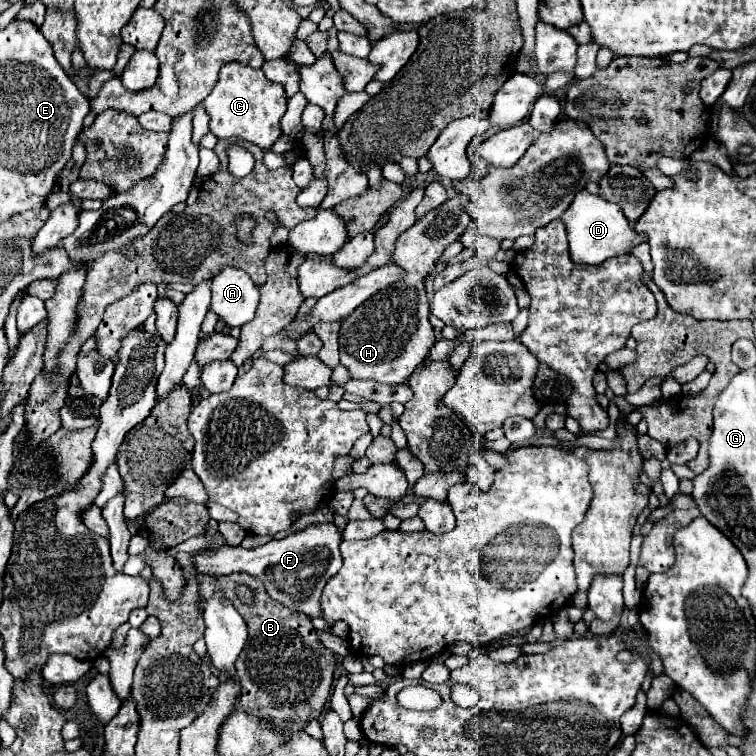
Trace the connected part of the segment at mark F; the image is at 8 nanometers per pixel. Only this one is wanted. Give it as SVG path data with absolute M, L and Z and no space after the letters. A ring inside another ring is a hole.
M316 524L308 526L296 534L286 536L284 540L270 540L264 546L246 550L242 546L230 548L222 546L216 550L200 550L196 560L196 570L210 576L222 576L232 572L248 572L256 578L260 578L268 590L268 594L290 608L296 608L308 616L322 616L320 614L320 592L326 586L326 582L342 568L342 556L340 556L340 542L342 542L342 530L336 524Z

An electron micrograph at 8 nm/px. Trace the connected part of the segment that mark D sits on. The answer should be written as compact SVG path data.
M580 190L574 198L574 202L564 212L562 220L568 228L568 240L570 240L570 256L578 264L598 266L604 260L620 254L632 252L634 246L644 242L644 234L638 234L632 224L622 214L622 208L614 202L608 202L600 196L590 194L588 190Z

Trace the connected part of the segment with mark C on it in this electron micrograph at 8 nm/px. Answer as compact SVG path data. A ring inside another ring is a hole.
M226 64L220 70L214 90L206 96L204 108L210 116L210 132L216 138L244 138L262 150L270 150L282 136L280 118L286 112L286 92L282 84L270 82L262 70L244 64Z

